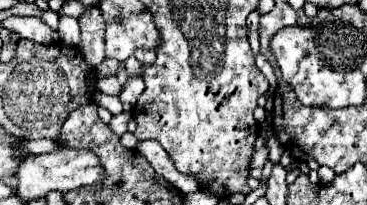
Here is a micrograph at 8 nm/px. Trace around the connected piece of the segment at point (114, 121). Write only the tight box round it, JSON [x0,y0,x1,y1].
[109,112,131,138]

